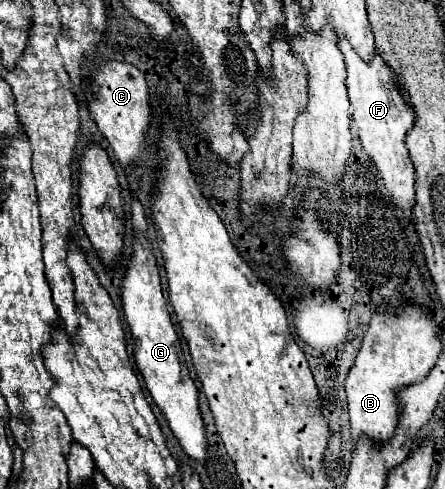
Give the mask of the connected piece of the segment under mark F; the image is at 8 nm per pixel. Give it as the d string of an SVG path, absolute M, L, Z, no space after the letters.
M339 40L339 50L343 52L347 64L347 90L351 100L351 116L357 122L363 150L373 160L377 178L383 182L389 198L397 202L397 212L411 222L415 206L415 190L413 190L415 168L409 160L405 134L413 126L413 110L399 92L399 86L395 84L389 66L385 66L385 62L379 56L375 56L369 64L363 64L347 40Z

